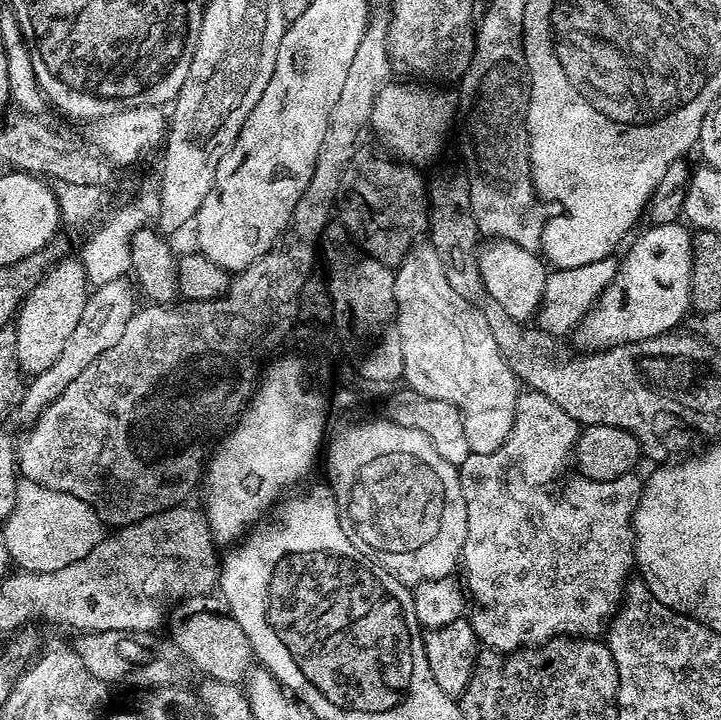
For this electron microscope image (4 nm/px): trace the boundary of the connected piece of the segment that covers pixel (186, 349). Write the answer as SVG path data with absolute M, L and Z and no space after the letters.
M373 15L368 21L368 28L362 34L362 42L358 42L358 51L354 54L354 62L350 62L350 66L346 70L346 82L342 85L342 94L339 96L338 103L330 114L330 122L326 126L326 138L322 140L322 150L318 152L318 162L314 162L314 174L310 174L310 186L306 186L306 191L302 194L302 198L298 198L298 206L294 206L292 220L288 223L288 228L284 231L284 235L276 241L276 244L265 256L258 258L258 262L254 262L249 268L245 268L243 272L239 273L231 281L228 292L224 296L220 296L216 300L198 300L184 306L188 308L176 308L177 306L149 303L147 305L148 308L141 307L136 311L134 316L130 318L130 323L127 325L122 338L114 346L110 347L110 350L106 350L101 357L92 362L66 388L65 392L58 399L46 405L37 415L40 417L37 418L36 425L21 440L18 440L18 447L15 449L16 463L19 475L24 480L33 480L34 483L41 484L43 488L49 488L55 492L65 492L82 502L93 505L96 511L100 513L101 521L107 522L109 525L111 525L110 523L116 524L115 526L134 524L137 520L144 520L148 516L157 516L159 512L165 512L168 508L183 505L187 501L184 499L195 488L197 491L198 485L201 483L206 471L206 461L209 459L214 445L244 415L258 387L258 381L262 376L260 359L263 358L264 352L274 351L287 338L288 331L292 327L294 327L293 329L297 327L296 318L298 319L301 315L300 295L302 294L302 288L317 267L315 266L316 247L319 244L321 247L322 237L330 227L328 219L334 216L334 213L337 211L342 178L347 174L348 169L352 167L357 157L361 155L362 149L360 147L363 146L364 139L370 136L372 111L374 110L374 102L378 98L378 94L393 79L394 65L392 59L388 56L388 21L389 17L387 15Z

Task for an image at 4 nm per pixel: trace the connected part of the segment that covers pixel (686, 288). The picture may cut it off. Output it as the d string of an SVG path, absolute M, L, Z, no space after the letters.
M680 222L648 226L633 242L624 261L619 261L616 277L601 294L599 304L576 327L575 347L613 348L673 331L679 325L676 323L690 312L692 303L692 238L693 233Z

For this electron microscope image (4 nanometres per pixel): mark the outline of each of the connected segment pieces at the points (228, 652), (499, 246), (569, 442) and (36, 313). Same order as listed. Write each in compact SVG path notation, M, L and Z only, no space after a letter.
M198 610L188 615L171 633L170 638L182 650L189 663L202 672L201 675L218 681L241 683L254 664L252 647L246 634L231 615Z
M489 239L479 253L480 273L482 282L486 282L486 290L490 290L490 295L506 309L510 318L521 322L531 321L540 311L549 265L533 249L523 248L509 240Z
M524 390L516 397L516 417L514 426L502 442L498 450L490 454L471 453L466 462L462 462L460 469L460 481L462 482L462 494L466 498L466 542L462 557L462 572L468 575L467 591L476 599L476 609L470 612L470 623L477 641L485 649L507 654L517 649L519 644L527 644L528 641L544 640L555 632L564 631L595 631L604 621L604 617L612 610L613 605L623 601L626 585L629 583L628 575L634 572L636 563L636 534L632 531L632 519L636 514L636 508L640 505L642 491L641 477L629 474L619 480L591 480L583 472L574 467L574 453L576 441L580 438L581 425L576 423L562 406L554 406L546 394Z
M61 258L45 272L44 277L34 286L34 290L29 296L25 296L23 304L19 307L18 315L14 320L14 327L17 334L18 362L25 373L37 374L44 370L49 370L54 362L62 355L62 350L66 347L66 342L73 336L77 329L78 322L81 321L82 310L86 307L86 302L90 293L90 283L83 262L79 258Z

